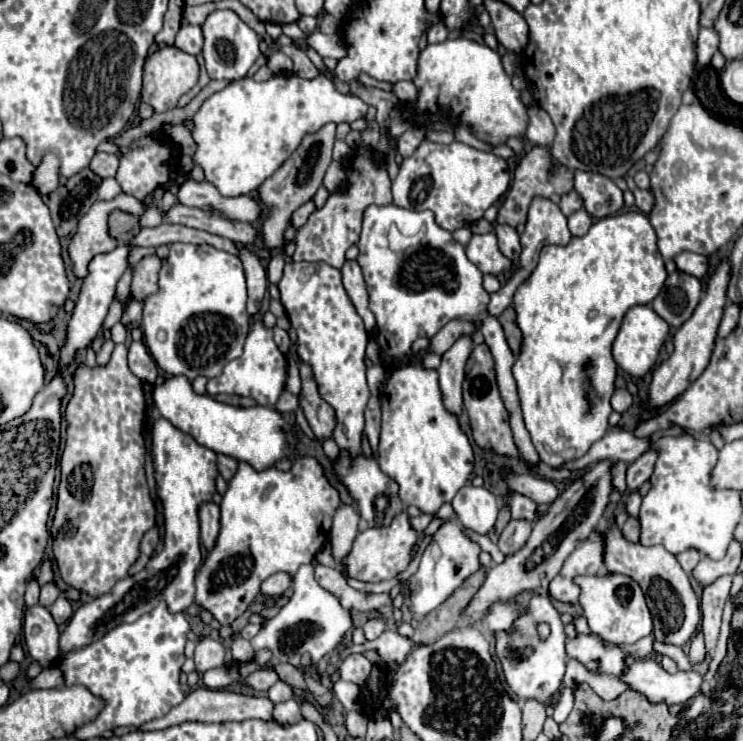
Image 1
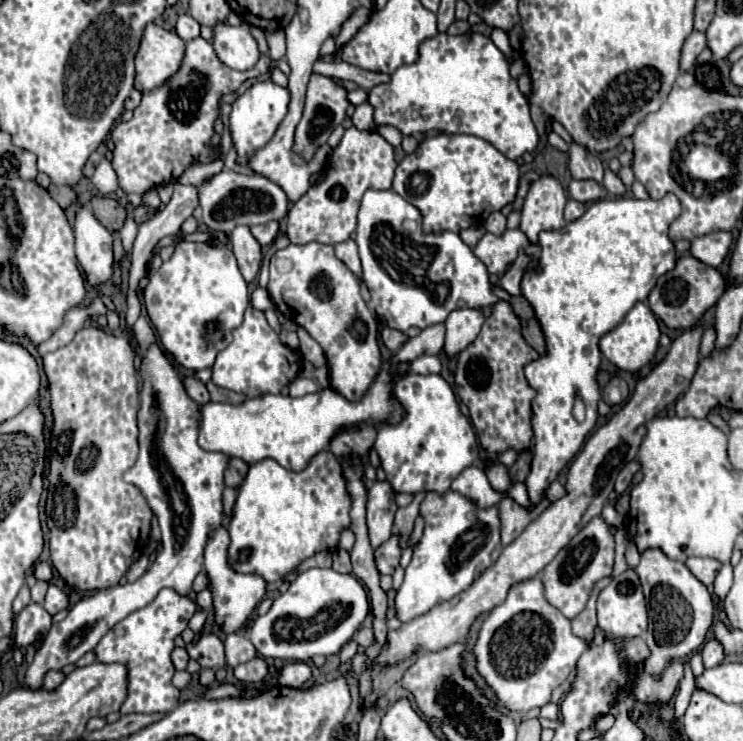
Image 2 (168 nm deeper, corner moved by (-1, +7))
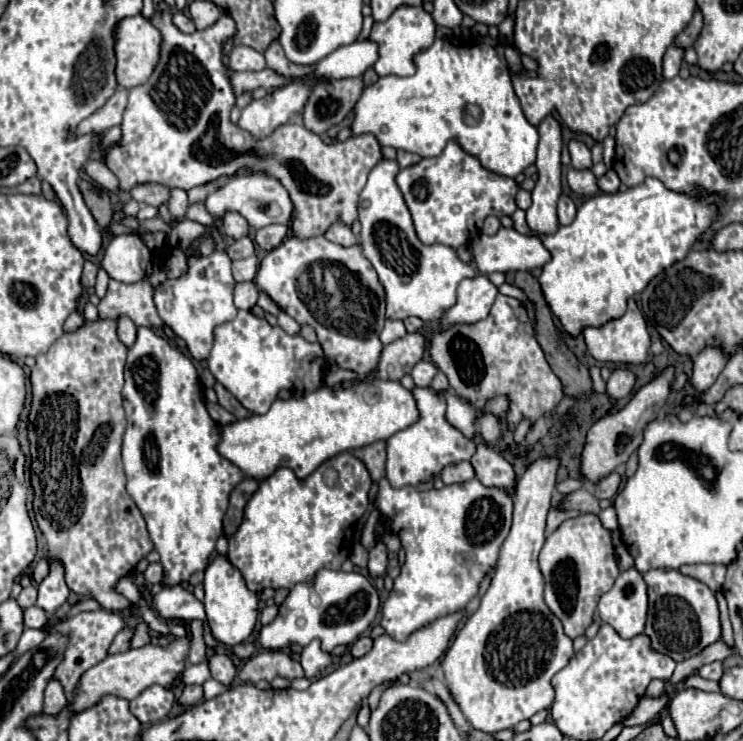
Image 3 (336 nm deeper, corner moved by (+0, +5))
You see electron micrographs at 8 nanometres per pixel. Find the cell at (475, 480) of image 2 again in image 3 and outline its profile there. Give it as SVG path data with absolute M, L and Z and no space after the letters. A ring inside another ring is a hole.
M469 461L453 465L453 467L445 467L445 471L441 471L441 479L445 485L453 485L453 483L467 483L471 479L475 479L475 471L473 465Z

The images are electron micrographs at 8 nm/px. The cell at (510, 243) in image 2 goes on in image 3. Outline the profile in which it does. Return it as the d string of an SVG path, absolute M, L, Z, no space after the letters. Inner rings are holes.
M501 227L495 235L479 235L471 241L473 263L481 273L509 273L509 271L531 271L535 267L543 267L551 255L535 235L521 235L515 229Z

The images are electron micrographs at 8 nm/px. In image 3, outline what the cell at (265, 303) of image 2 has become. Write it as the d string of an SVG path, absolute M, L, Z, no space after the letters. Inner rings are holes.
M253 281L235 285L235 307L237 309L251 309L251 307L255 307L257 299L259 299L259 291L257 291L257 285Z

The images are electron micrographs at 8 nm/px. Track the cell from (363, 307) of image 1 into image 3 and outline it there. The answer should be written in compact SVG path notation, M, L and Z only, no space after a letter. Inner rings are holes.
M333 225L327 233L325 233L325 237L329 239L329 241L333 241L333 243L337 243L337 245L343 245L343 247L353 247L355 243L357 243L357 237L351 233L351 229L349 227L345 227L345 225Z

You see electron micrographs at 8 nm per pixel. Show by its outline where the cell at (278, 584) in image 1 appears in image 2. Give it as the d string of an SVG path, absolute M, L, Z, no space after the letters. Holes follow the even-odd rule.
M220 527L210 535L210 541L204 551L204 571L210 581L210 591L214 599L214 621L222 627L224 633L236 633L242 627L246 627L250 615L260 605L260 601L266 595L266 581L258 575L242 575L230 569L230 563L226 561L226 549L230 545L228 531Z

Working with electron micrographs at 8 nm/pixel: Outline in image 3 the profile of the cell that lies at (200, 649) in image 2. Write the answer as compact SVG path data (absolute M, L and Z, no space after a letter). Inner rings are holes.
M213 653L209 657L209 669L211 669L213 679L217 679L219 683L223 683L227 687L231 685L233 677L235 677L235 665L233 665L229 655L225 655L225 653Z

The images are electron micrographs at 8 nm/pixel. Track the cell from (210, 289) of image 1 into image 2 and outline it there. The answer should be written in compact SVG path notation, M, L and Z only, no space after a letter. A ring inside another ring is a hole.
M184 241L176 245L172 259L150 277L144 303L164 351L178 365L198 371L210 369L216 355L230 345L232 329L242 323L250 295L230 247Z

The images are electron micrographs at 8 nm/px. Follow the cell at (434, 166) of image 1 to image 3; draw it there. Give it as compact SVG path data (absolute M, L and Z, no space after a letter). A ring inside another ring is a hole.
M455 139L447 143L439 157L425 157L411 167L399 169L395 179L413 215L417 237L427 245L445 243L457 249L481 231L487 215L503 217L513 215L517 209L515 195L519 185L515 179L485 169L481 161L467 153Z

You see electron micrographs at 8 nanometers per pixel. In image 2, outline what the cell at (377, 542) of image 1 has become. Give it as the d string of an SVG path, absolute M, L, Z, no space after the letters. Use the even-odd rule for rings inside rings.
M392 535L382 547L376 549L374 557L376 557L376 567L380 571L380 575L392 575L394 569L398 567L400 561L400 545L398 545L398 535Z

